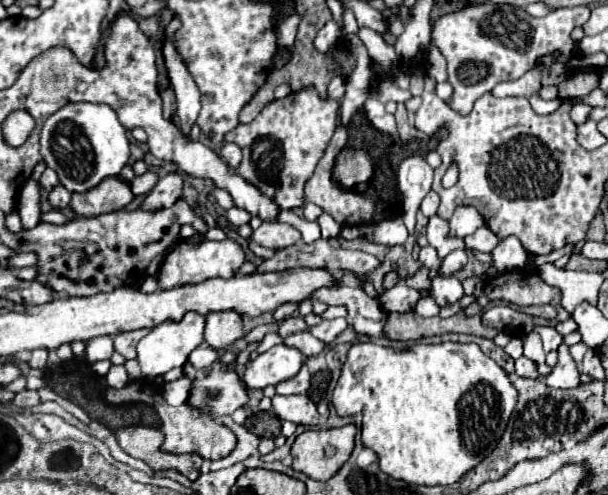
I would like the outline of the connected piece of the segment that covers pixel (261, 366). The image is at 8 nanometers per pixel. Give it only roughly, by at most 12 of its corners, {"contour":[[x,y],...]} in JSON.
{"contour":[[276,345],[248,363],[244,383],[264,389],[292,379],[304,359]]}

